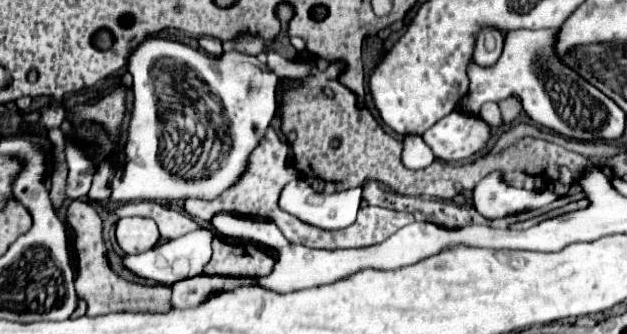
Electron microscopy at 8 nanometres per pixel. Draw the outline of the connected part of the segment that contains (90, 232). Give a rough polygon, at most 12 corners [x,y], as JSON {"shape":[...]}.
{"shape":[[79,199],[75,289],[87,315],[169,309],[167,285],[123,281],[107,263],[101,217]]}

